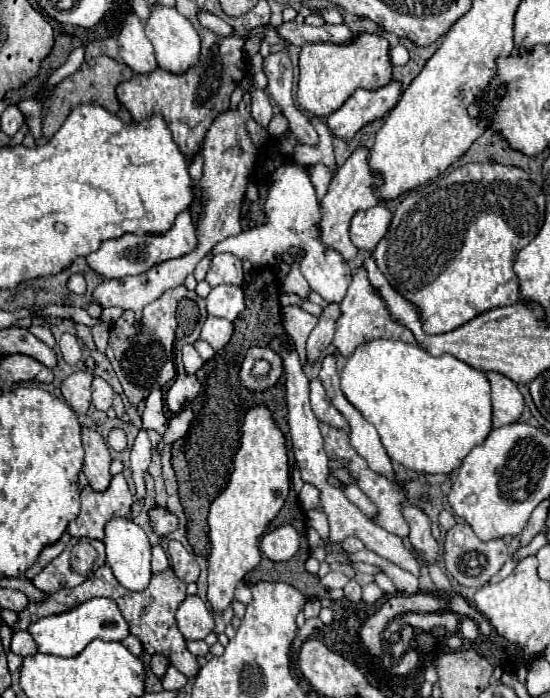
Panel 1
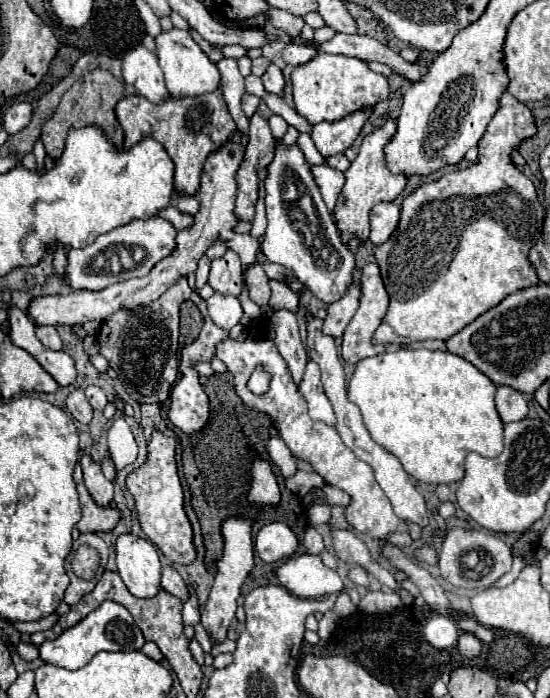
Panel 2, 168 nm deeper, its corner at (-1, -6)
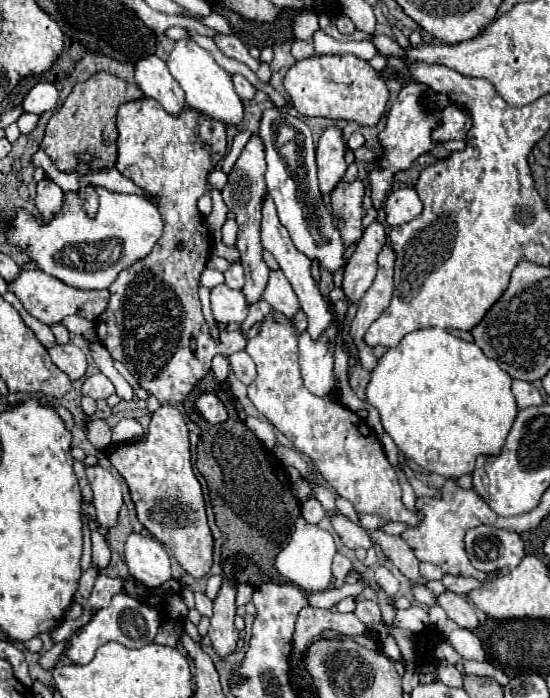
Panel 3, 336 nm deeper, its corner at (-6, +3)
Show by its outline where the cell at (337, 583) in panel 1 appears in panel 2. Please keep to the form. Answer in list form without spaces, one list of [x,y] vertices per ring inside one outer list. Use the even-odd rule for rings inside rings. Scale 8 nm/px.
[[[301,554],[287,558],[277,568],[277,578],[291,594],[303,598],[323,598],[339,594],[343,590],[343,580],[335,570],[323,566],[319,556]]]

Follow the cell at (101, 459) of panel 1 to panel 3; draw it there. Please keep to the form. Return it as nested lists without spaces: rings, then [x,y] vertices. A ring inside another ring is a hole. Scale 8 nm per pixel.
[[[100,465],[86,467],[86,477],[92,485],[94,497],[92,505],[96,507],[96,519],[104,529],[112,529],[118,523],[118,513],[122,507],[122,491],[118,479],[102,469]]]

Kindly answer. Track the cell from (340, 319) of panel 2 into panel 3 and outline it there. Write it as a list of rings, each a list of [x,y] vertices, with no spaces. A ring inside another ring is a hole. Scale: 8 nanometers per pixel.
[[[372,221],[366,227],[366,231],[364,231],[360,243],[356,245],[356,251],[350,257],[346,271],[344,271],[342,287],[350,301],[362,299],[364,291],[372,285],[376,271],[378,271],[376,257],[378,257],[380,249],[386,245],[386,239],[388,239],[388,235],[386,235],[384,223]]]

